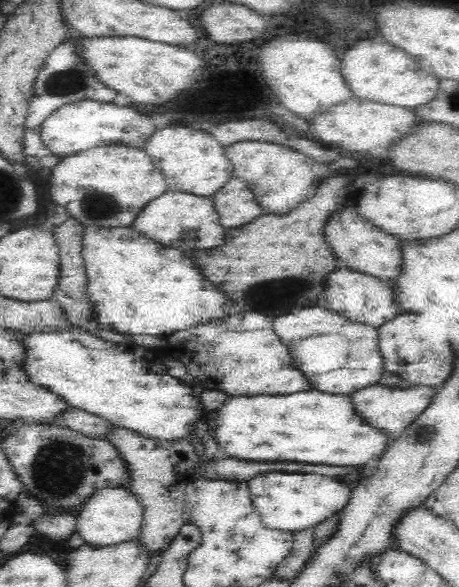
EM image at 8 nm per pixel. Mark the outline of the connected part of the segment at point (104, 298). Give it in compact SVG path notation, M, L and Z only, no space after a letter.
M87 226L83 232L82 264L85 269L85 298L94 306L96 322L121 334L151 334L164 337L173 330L183 330L185 326L195 326L209 318L221 318L225 314L225 304L221 294L209 286L189 262L185 252L166 247L150 238L141 236L133 228L105 228Z

